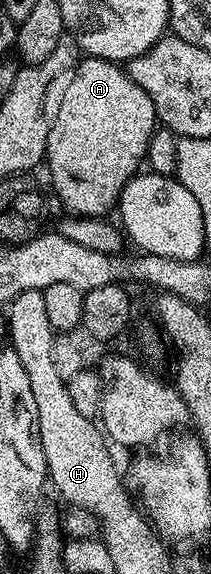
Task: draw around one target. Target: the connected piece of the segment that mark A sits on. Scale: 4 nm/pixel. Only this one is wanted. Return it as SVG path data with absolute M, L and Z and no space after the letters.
M99 57L79 60L48 131L44 158L65 212L75 217L105 218L106 212L117 206L122 188L143 168L155 128L152 99L121 64Z

